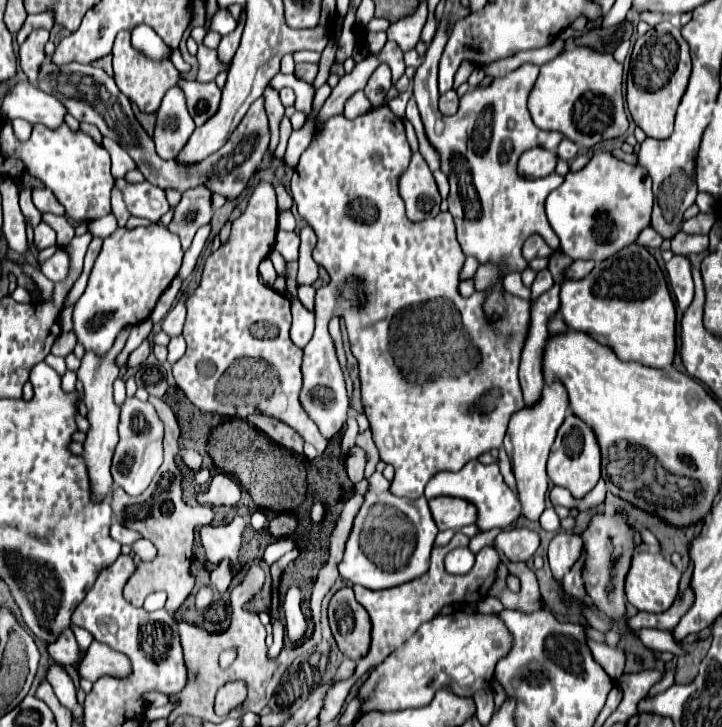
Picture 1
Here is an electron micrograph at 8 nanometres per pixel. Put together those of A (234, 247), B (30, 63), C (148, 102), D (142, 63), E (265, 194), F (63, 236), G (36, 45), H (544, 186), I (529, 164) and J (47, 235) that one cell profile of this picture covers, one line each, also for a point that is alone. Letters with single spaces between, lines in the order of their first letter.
A E
B G
C D
F
H
I
J

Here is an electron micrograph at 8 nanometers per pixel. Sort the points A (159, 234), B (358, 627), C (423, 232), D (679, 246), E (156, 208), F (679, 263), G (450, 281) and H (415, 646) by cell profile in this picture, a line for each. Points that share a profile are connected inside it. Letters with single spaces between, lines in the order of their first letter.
A
B
C G
D
E
F
H

